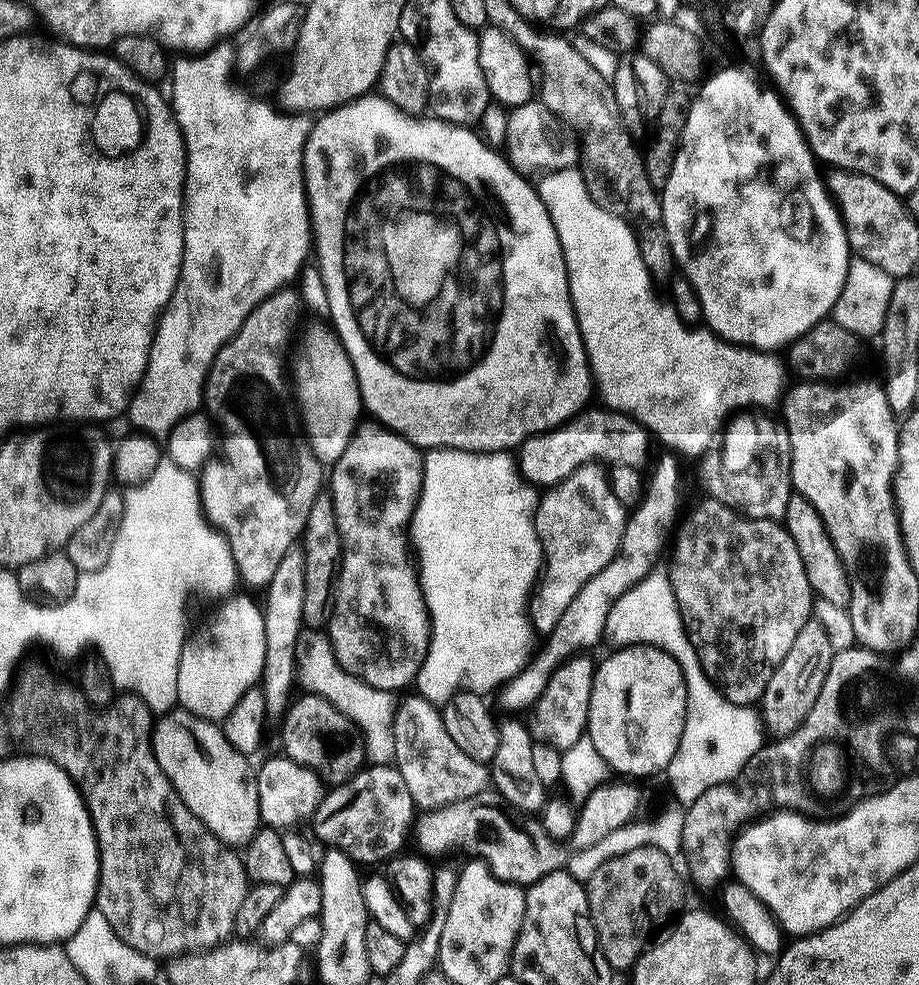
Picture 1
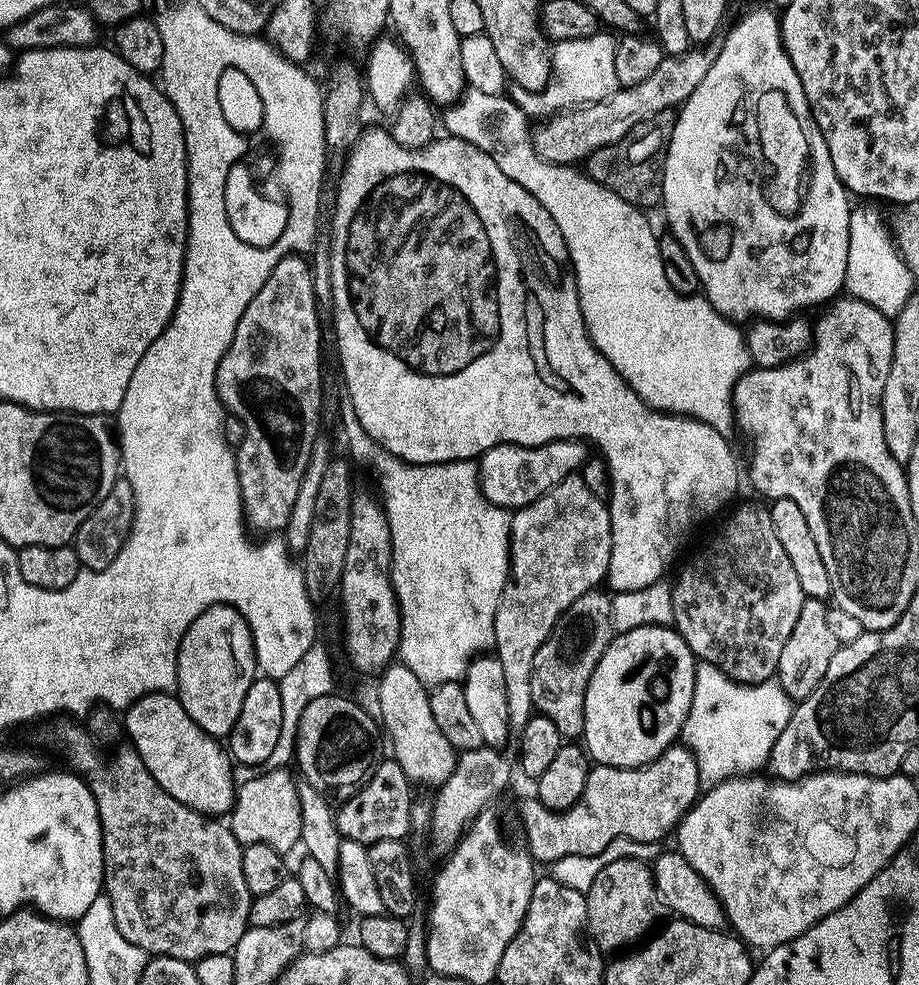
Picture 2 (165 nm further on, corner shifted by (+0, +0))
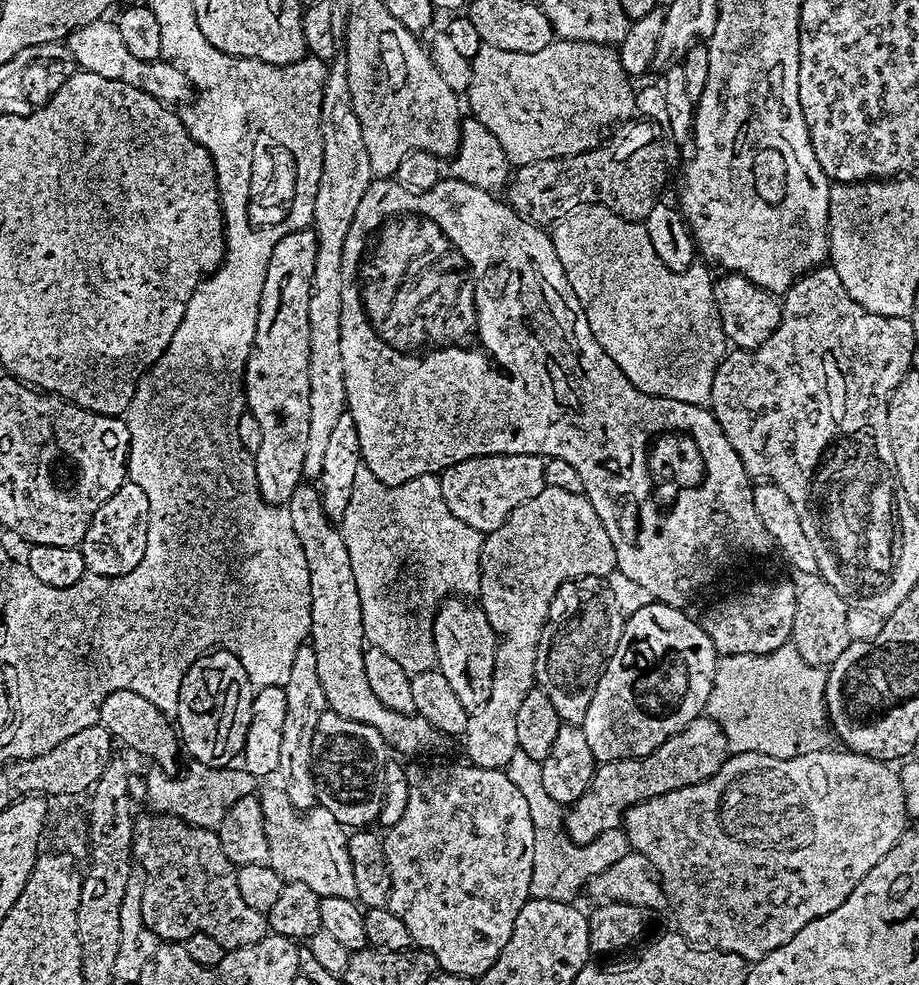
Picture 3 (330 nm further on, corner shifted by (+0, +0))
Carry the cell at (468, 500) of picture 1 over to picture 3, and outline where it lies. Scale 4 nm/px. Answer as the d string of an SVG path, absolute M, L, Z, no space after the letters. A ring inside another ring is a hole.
M367 470L361 471L358 477L358 496L364 499L364 568L362 564L362 599L364 602L364 639L371 647L378 650L386 650L390 658L396 659L398 666L406 670L413 677L422 671L430 671L436 668L436 647L434 646L434 634L432 627L436 618L436 609L440 607L445 597L448 598L472 598L480 590L480 555L484 545L485 533L474 530L474 526L466 526L462 518L454 518L450 512L450 506L442 498L442 486L439 475L429 474L419 476L413 480L404 480L402 486L386 487L374 474Z

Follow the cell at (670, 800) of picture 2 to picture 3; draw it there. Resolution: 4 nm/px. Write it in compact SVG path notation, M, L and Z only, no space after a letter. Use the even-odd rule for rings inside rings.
M701 714L696 720L692 720L678 734L674 734L662 746L658 746L650 754L645 756L631 756L625 760L606 760L597 767L591 786L578 798L578 802L571 805L564 813L564 828L568 836L575 844L589 844L594 842L604 832L615 832L621 827L624 813L633 808L635 804L646 802L655 796L670 794L670 790L682 790L682 786L694 786L714 774L724 765L730 755L730 749L726 742L726 736L718 726L716 720L707 714Z

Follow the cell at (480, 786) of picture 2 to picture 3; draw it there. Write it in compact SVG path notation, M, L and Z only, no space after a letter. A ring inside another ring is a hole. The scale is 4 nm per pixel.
M545 486L542 494L534 494L522 506L518 506L498 526L498 530L484 537L480 555L480 590L478 603L496 635L494 674L490 682L490 694L482 706L471 709L466 730L462 735L464 752L471 763L480 768L507 769L509 761L518 750L518 709L526 694L536 683L536 655L542 638L544 624L548 621L550 602L562 584L581 576L606 578L616 570L616 545L610 542L602 518L594 510L585 495L570 494L570 490L558 490Z

